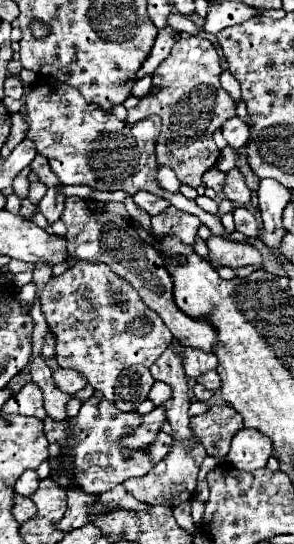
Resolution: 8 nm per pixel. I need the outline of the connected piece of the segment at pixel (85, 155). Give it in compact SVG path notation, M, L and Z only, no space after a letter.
M38 78L32 90L26 96L26 122L28 132L26 138L36 144L36 152L46 156L52 172L58 176L62 184L86 184L94 190L124 190L128 194L136 194L140 190L152 192L156 196L166 198L174 208L194 214L200 218L204 226L212 230L214 236L232 240L232 242L248 242L244 234L238 230L228 232L216 214L204 212L194 200L182 196L180 192L168 192L156 182L156 138L160 134L160 118L150 116L148 120L130 124L120 122L114 114L104 114L98 106L84 102L80 92L56 78Z

